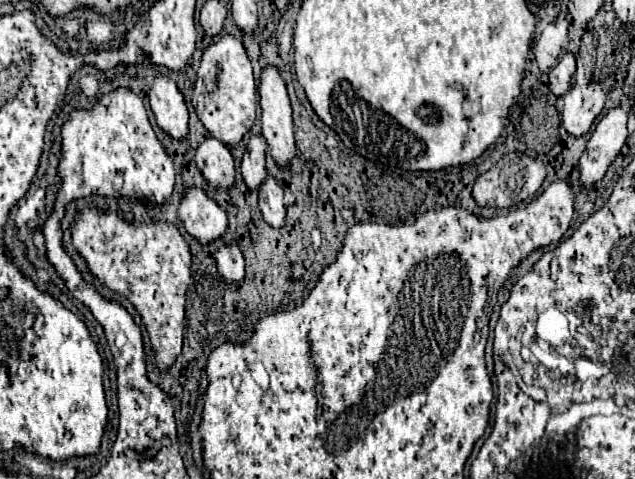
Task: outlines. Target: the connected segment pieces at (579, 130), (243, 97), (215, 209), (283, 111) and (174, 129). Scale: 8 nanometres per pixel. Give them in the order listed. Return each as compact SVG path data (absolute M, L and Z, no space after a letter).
M574 84L564 94L564 110L562 110L562 124L570 136L582 136L590 130L596 116L602 112L606 104L606 92L600 84Z
M216 36L216 42L202 54L192 106L204 128L228 148L236 148L244 134L250 132L256 118L256 82L252 64L240 40L234 36Z
M186 188L178 208L178 218L186 232L202 246L218 240L228 228L226 212L202 188Z
M268 66L260 78L262 136L276 166L288 168L296 156L292 108L286 84L276 68Z
M160 76L154 80L148 96L156 124L172 140L182 142L188 136L188 106L176 84L170 78Z

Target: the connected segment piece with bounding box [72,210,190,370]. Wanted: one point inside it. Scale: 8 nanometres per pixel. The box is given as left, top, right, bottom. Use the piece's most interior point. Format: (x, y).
(150, 265)

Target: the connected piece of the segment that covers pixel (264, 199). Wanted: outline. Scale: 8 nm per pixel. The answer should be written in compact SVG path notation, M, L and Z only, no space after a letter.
M266 176L266 180L258 190L258 200L260 200L264 222L272 228L282 228L286 224L286 206L284 206L282 186L274 178Z

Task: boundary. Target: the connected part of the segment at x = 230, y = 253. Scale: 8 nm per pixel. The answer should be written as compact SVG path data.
M236 244L222 246L216 252L216 262L218 262L218 274L222 276L224 282L234 282L234 286L242 286L246 272L242 252Z

